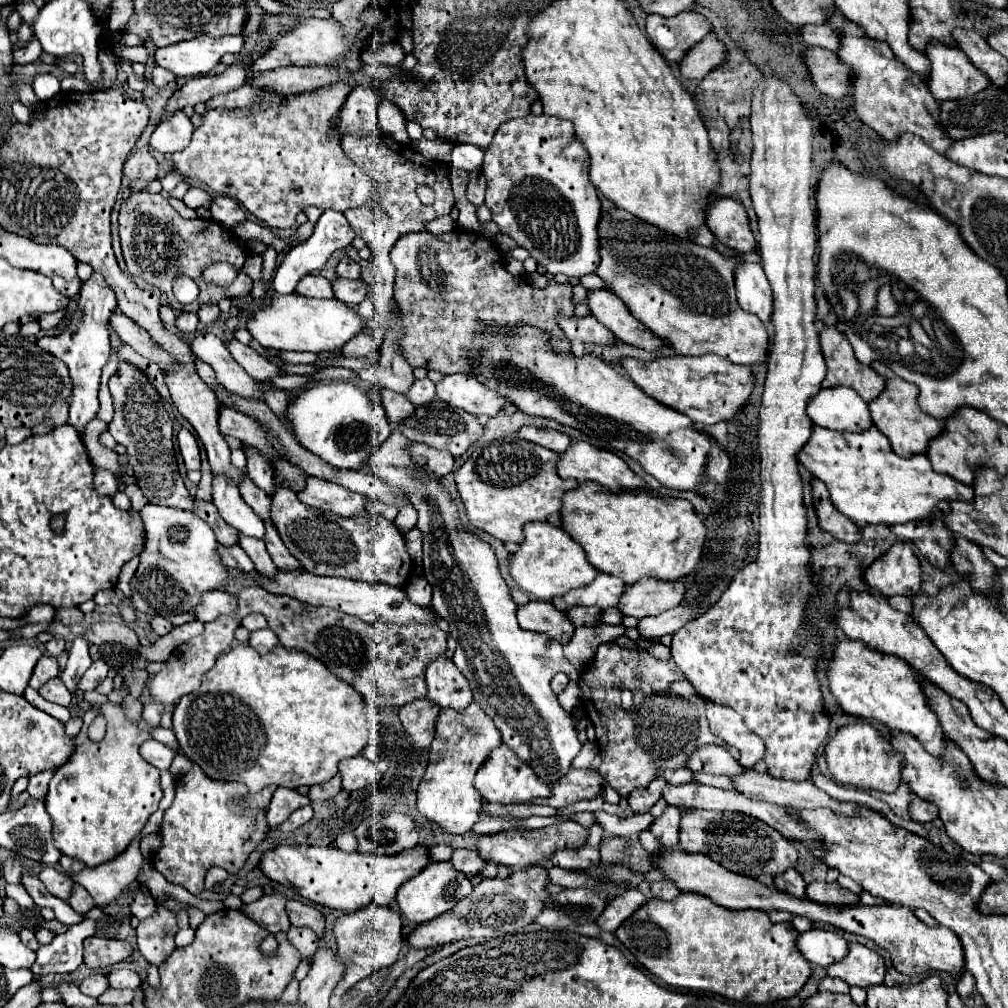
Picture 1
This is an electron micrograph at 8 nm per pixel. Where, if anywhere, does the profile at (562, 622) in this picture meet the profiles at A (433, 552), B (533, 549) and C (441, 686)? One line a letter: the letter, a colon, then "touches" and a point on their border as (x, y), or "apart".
A: touches (534, 630)
B: touches (541, 599)
C: apart

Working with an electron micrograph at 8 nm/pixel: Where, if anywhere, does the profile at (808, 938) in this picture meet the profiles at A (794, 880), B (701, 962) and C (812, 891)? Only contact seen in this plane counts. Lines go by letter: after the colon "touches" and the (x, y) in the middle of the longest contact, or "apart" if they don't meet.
A: apart
B: touches (801, 952)
C: apart

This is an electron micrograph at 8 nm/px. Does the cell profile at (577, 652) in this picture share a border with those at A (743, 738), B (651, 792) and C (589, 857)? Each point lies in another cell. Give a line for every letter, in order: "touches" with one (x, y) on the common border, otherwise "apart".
A: apart
B: apart
C: apart

